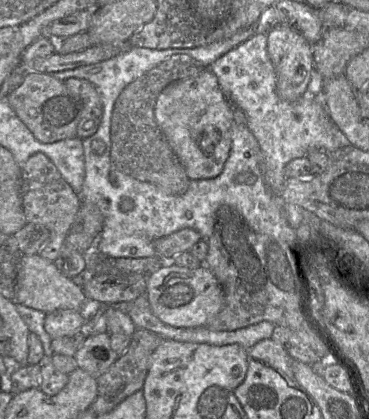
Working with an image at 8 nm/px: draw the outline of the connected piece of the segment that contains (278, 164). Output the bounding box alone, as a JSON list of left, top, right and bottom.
[209,34,351,196]

